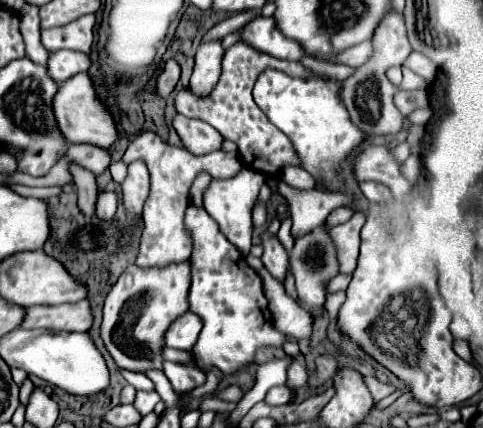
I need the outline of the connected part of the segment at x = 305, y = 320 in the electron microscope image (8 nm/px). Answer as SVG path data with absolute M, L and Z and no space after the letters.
M260 269L258 275L262 277L262 287L268 299L268 309L272 313L274 327L290 337L310 337L312 317L298 309L296 301L290 295L286 295L284 285L278 279L274 279L266 269Z

